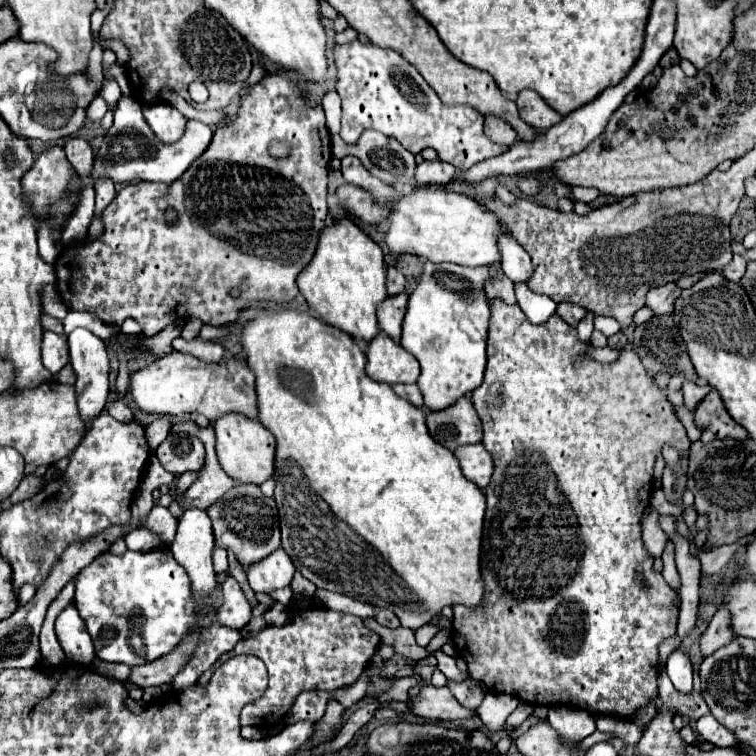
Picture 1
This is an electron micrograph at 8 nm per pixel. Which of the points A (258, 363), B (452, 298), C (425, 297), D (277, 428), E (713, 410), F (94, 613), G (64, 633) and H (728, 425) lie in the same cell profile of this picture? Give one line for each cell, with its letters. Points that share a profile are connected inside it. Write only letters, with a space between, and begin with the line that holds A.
A D
B C
E H
F
G

